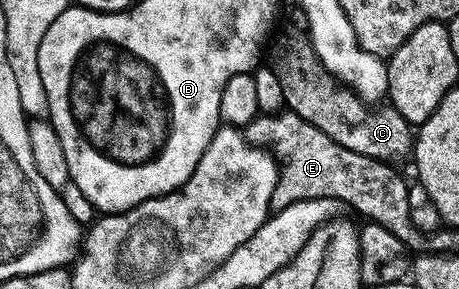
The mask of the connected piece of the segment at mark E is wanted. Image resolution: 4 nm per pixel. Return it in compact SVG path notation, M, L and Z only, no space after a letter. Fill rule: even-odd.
M283 109L277 113L259 114L246 124L244 133L249 141L268 148L278 161L278 180L272 189L271 212L288 209L296 201L313 199L337 199L339 204L355 207L369 222L384 225L388 233L400 237L407 251L421 253L428 251L427 242L431 236L412 221L408 213L407 180L402 180L401 170L379 159L364 157L364 153L352 153L344 145L336 145L328 133L320 133L316 125L308 125L304 117Z

